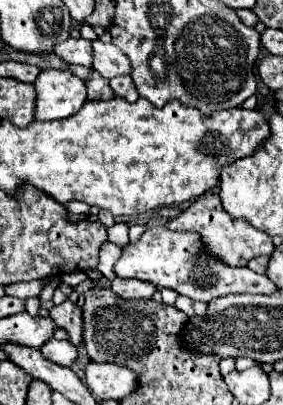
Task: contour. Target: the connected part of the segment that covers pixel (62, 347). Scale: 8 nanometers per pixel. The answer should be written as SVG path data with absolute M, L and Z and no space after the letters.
M51 340L45 342L39 352L43 354L43 358L59 364L59 366L71 366L71 362L77 358L77 348L73 344L69 344L67 340Z

